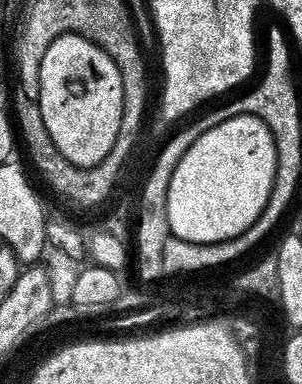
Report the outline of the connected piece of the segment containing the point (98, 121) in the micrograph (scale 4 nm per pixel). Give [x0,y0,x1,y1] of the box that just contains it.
[37,33,123,169]

